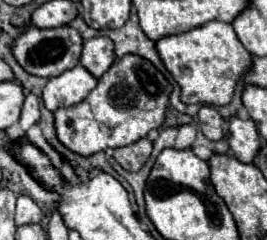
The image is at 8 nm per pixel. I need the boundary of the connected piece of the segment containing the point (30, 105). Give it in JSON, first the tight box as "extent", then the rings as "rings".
{"extent":[20,94,40,130],"rings":[[[28,94],[22,106],[22,116],[20,116],[20,126],[22,130],[28,130],[32,124],[36,124],[40,118],[40,110],[38,110],[38,98],[34,94]]]}

